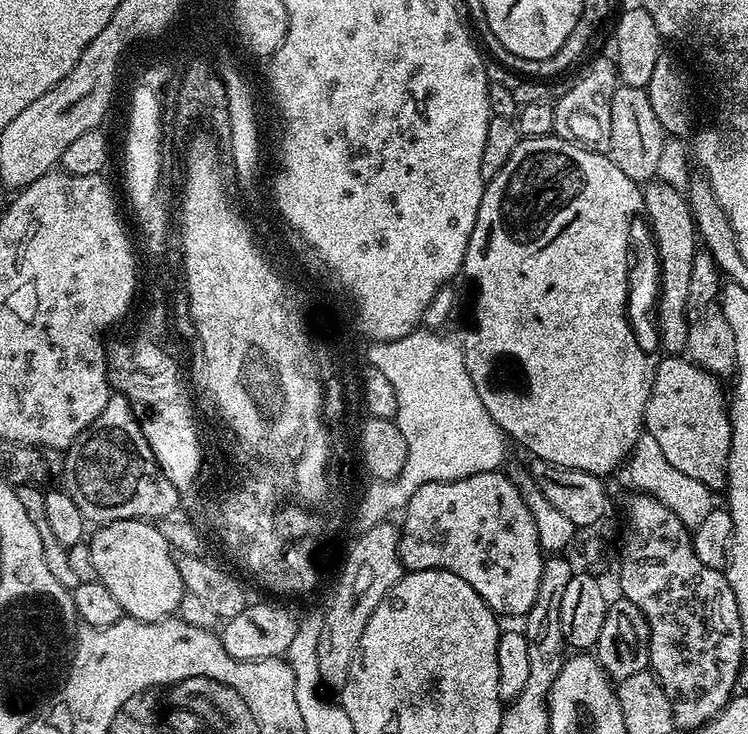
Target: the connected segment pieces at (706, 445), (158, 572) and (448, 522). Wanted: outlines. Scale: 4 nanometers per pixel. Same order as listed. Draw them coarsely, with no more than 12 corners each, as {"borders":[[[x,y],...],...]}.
{"borders":[[[683,355],[656,365],[644,427],[682,474],[723,489],[721,381]],[[123,523],[90,540],[96,579],[131,619],[167,620],[186,586],[159,530],[132,553]],[[500,470],[414,490],[408,572],[458,574],[524,618],[546,556]]]}

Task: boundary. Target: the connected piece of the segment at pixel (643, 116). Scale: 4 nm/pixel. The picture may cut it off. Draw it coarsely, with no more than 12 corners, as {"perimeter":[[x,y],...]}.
{"perimeter":[[647,91],[610,98],[607,155],[637,182],[658,170],[666,133]]}

